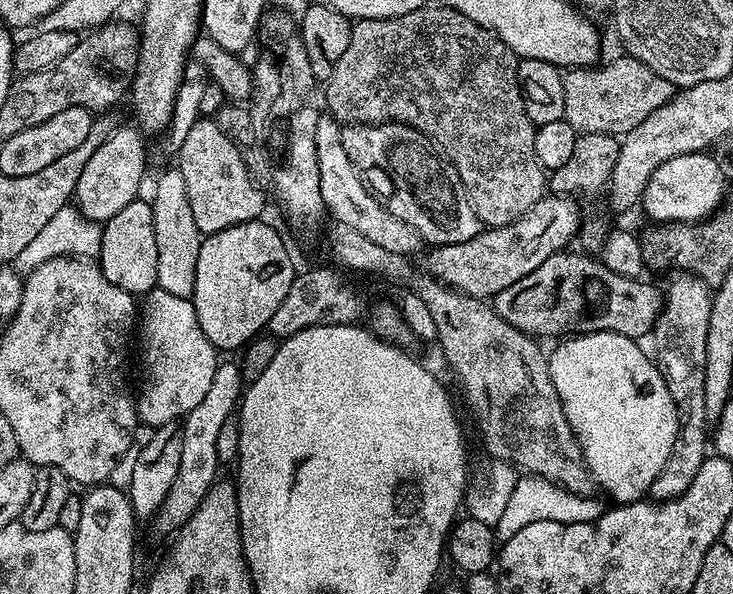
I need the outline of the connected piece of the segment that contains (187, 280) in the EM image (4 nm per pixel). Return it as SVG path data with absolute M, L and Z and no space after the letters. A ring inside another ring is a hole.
M172 166L160 176L156 193L150 196L154 214L154 238L158 238L158 278L156 287L166 294L178 294L178 298L191 298L194 294L194 274L198 274L198 250L202 234L198 222L194 222L194 210L190 210L190 198L186 194L186 178L179 167Z

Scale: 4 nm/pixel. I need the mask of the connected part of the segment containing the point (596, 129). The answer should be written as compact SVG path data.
M621 54L617 60L603 64L595 68L569 68L563 73L563 119L578 134L610 134L623 138L642 126L642 122L646 122L654 110L672 100L674 85L640 60Z

